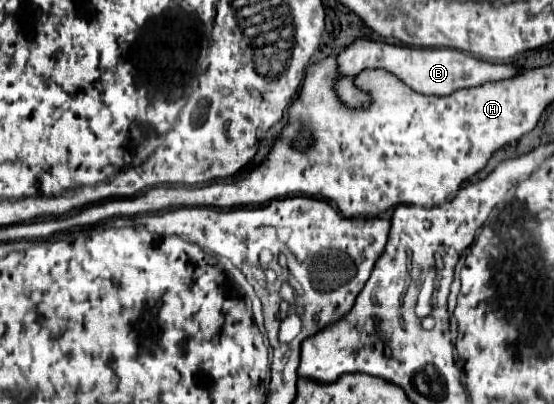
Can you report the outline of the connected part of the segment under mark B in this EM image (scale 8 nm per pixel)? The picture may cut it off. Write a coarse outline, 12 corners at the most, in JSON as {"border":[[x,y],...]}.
{"border":[[357,40],[339,54],[337,98],[365,110],[355,84],[383,68],[419,94],[511,78],[513,66],[457,50],[415,50]]}

